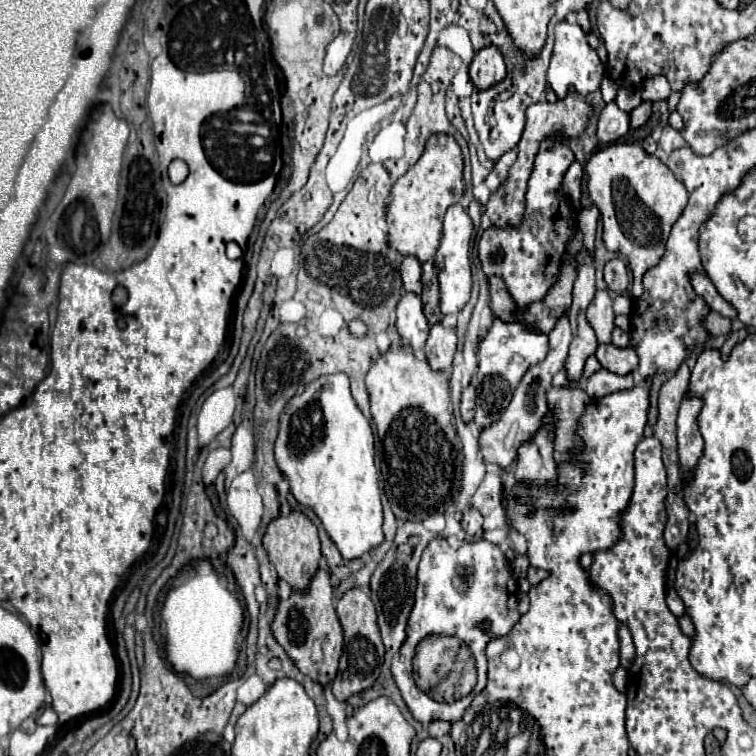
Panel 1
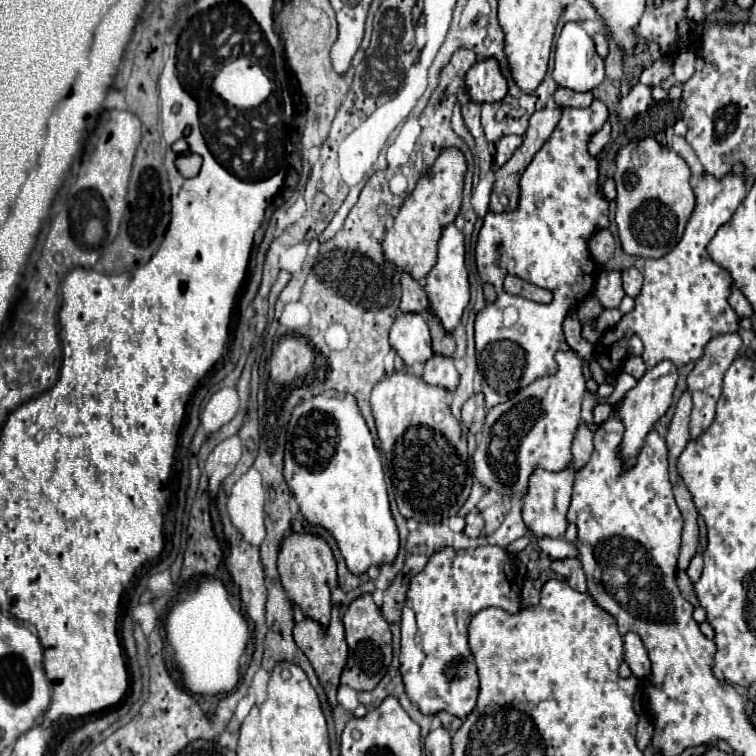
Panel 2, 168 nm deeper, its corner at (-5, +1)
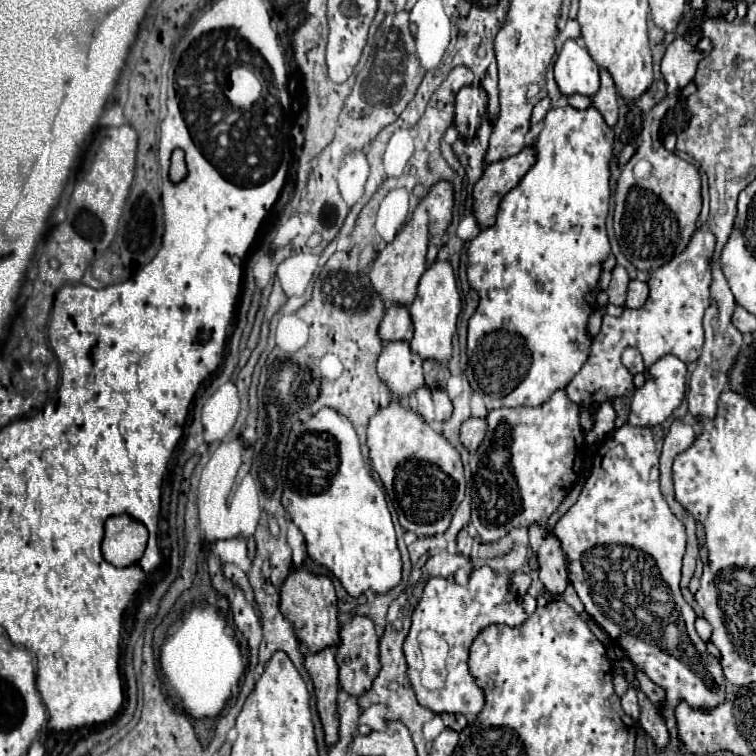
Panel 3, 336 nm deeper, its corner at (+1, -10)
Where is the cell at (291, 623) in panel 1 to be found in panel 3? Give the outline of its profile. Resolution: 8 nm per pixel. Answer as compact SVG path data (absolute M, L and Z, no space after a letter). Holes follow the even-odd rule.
M327 647L319 653L305 655L305 669L315 685L317 695L317 711L325 729L327 745L337 741L337 691L339 691L339 667L335 661L335 649Z

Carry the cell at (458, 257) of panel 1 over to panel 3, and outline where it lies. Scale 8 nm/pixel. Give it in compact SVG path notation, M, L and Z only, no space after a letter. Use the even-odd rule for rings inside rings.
M435 261L421 277L419 291L415 301L409 307L411 319L415 325L415 335L411 339L411 349L419 353L423 359L449 361L451 357L451 341L457 325L457 317L461 313L461 297L457 291L455 273L449 261Z

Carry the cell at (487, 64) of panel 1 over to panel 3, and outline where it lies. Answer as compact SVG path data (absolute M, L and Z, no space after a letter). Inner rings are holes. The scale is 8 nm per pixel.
M481 85L461 87L455 99L455 127L463 139L475 137L487 111L487 91Z

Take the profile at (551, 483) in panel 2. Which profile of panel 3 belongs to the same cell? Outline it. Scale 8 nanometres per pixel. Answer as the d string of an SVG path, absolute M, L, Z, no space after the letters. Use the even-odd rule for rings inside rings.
M535 523L529 527L529 543L539 559L539 579L545 589L551 593L563 593L569 585L569 579L565 571L565 553L561 551L561 541Z

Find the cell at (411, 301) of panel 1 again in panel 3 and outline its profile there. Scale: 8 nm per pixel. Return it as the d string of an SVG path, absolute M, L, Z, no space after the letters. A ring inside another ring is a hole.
M389 341L379 355L377 373L395 395L403 397L423 385L421 363L423 359L413 355L409 341Z

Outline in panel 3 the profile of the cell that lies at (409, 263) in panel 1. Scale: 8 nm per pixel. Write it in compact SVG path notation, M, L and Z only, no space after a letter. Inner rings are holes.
M393 303L379 325L379 335L383 341L409 341L413 337L413 321L409 319L409 309L405 305Z

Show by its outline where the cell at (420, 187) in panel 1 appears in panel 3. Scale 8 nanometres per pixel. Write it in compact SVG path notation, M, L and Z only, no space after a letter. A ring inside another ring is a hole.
M437 181L425 199L415 207L411 219L401 227L391 243L383 251L379 251L373 267L369 271L369 279L375 291L387 303L401 303L409 305L417 295L417 283L421 275L431 267L437 259L437 251L443 245L443 237L451 223L453 213L453 185L449 181Z

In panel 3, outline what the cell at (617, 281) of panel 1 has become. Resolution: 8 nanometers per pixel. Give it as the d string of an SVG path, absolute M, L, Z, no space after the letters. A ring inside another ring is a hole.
M633 279L633 281L629 283L629 289L627 289L627 299L625 299L625 307L629 307L629 309L639 309L639 307L641 307L641 305L645 303L647 295L649 295L647 283L641 283L641 281Z

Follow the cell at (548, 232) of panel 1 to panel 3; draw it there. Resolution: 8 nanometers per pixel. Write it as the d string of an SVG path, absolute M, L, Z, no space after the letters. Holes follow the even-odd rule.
M569 105L565 107L553 107L545 119L543 119L543 129L535 139L535 151L537 151L537 161L535 165L527 171L527 175L519 181L517 187L513 187L501 201L499 211L497 211L497 221L495 225L481 229L475 239L471 239L469 249L467 249L467 277L473 289L479 293L479 307L475 315L469 319L469 343L467 343L467 353L469 353L469 363L475 373L475 379L481 387L481 391L489 397L501 397L505 407L537 407L557 391L567 387L567 383L577 375L577 371L583 367L589 355L589 345L591 337L585 331L587 319L593 313L597 305L597 281L601 275L601 263L607 259L611 253L609 239L607 239L607 229L605 229L605 219L609 211L609 159L611 159L611 149L613 149L613 129L605 125L601 113L591 105L585 111L573 109Z

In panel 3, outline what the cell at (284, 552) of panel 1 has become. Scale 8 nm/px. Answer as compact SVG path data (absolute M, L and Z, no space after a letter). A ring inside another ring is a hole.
M303 567L291 569L281 585L281 613L293 623L295 635L307 645L311 653L317 653L329 645L339 643L339 623L337 623L337 597L333 583L327 575L315 575Z

